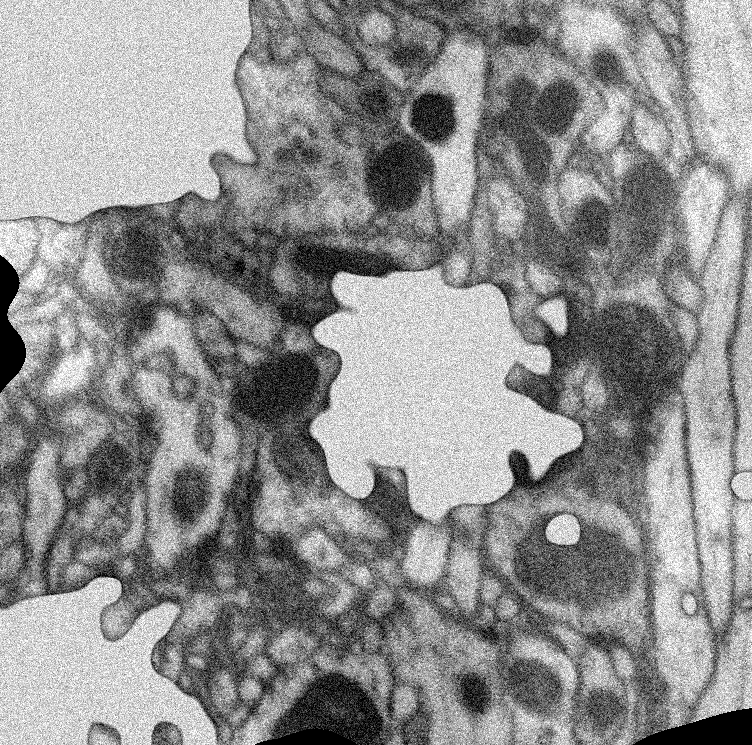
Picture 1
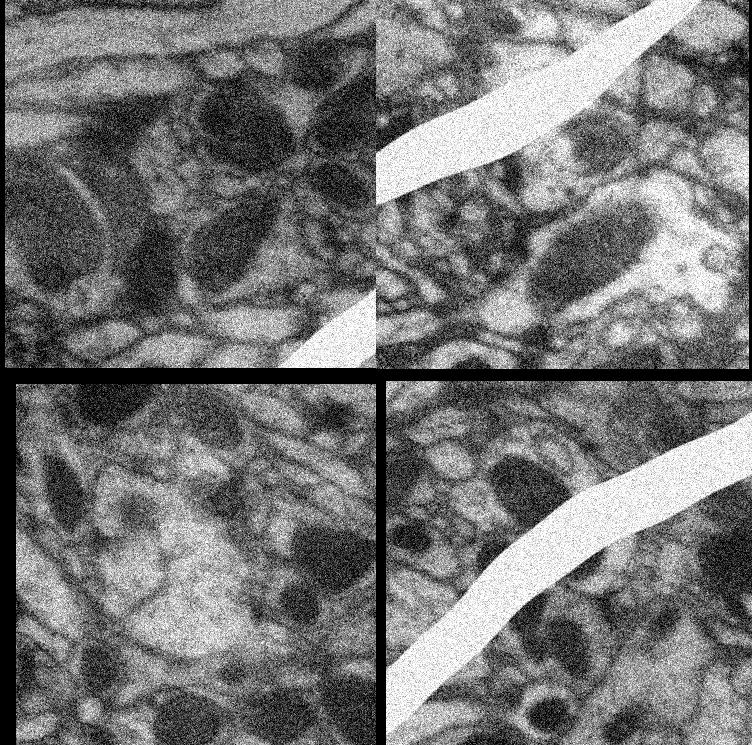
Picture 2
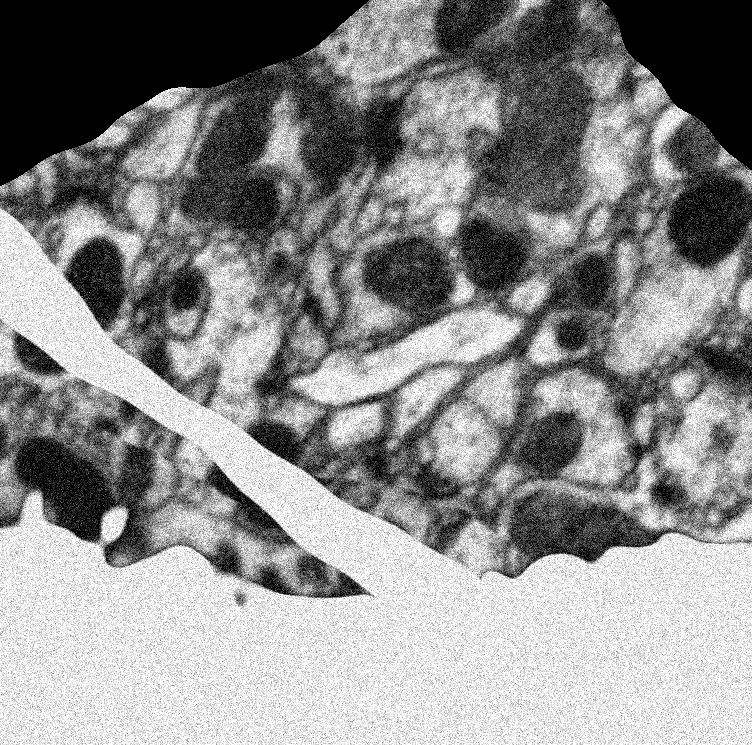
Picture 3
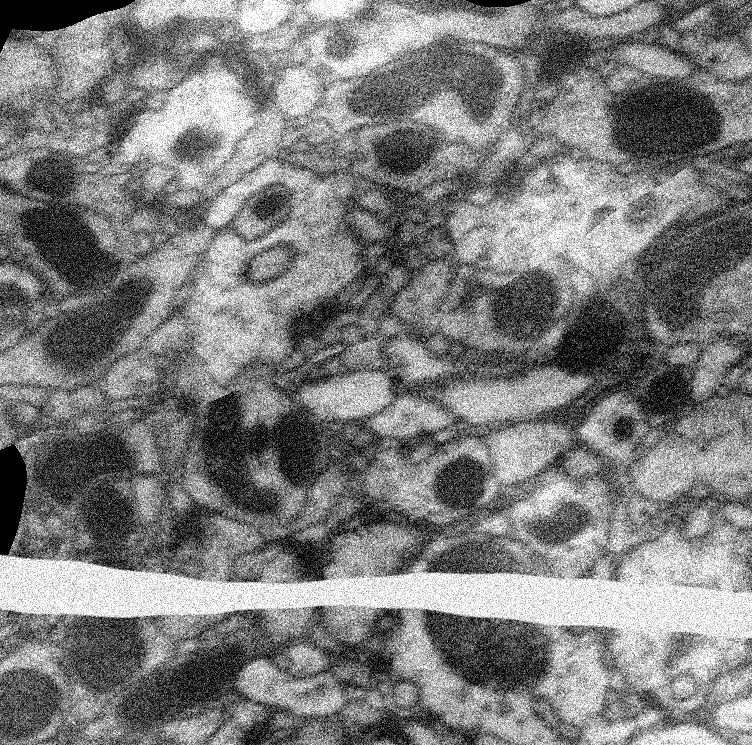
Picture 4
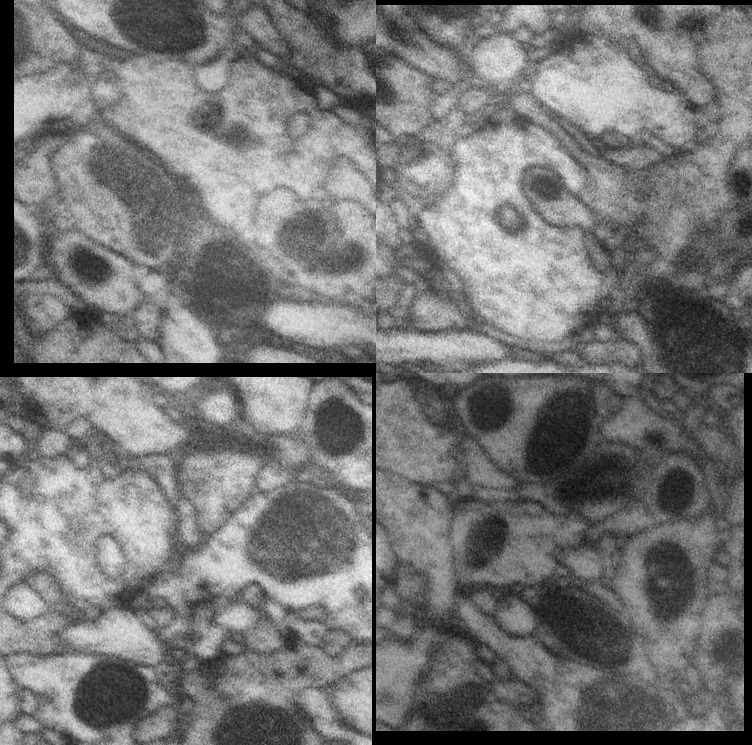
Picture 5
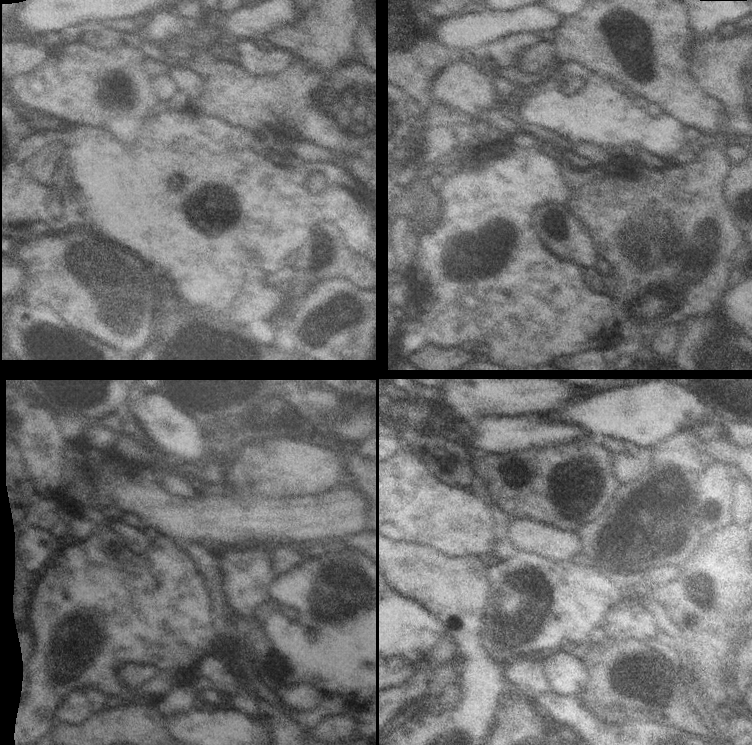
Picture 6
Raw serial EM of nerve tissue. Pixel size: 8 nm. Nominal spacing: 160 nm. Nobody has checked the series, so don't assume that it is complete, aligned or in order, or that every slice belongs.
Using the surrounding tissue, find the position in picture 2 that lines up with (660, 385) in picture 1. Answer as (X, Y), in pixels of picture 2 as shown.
(217, 124)

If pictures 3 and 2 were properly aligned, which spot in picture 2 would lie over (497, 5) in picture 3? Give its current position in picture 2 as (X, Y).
(20, 68)

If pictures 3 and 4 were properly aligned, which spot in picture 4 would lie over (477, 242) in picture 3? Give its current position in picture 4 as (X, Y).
(582, 306)

